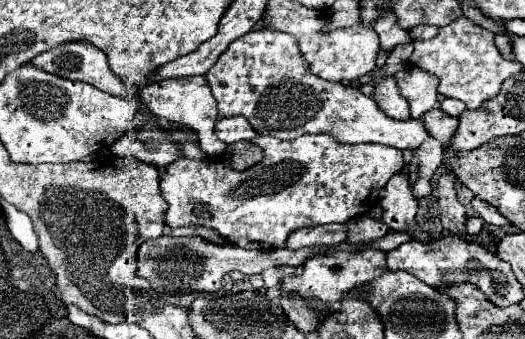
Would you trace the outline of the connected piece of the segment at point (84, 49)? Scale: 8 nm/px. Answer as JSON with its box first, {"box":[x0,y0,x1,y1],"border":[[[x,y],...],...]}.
{"box":[32,42,138,98],"border":[[[66,42],[66,44],[60,44],[60,46],[52,48],[52,50],[46,50],[46,52],[38,54],[32,60],[32,64],[38,66],[38,68],[42,68],[44,72],[50,72],[50,74],[56,74],[56,76],[62,76],[62,78],[80,80],[80,82],[92,84],[94,88],[104,90],[104,92],[114,94],[114,96],[122,96],[122,98],[134,98],[134,96],[138,96],[138,88],[136,86],[122,84],[118,80],[118,76],[114,76],[114,72],[110,72],[110,66],[106,62],[106,54],[102,54],[100,48],[96,48],[94,44]]]}

